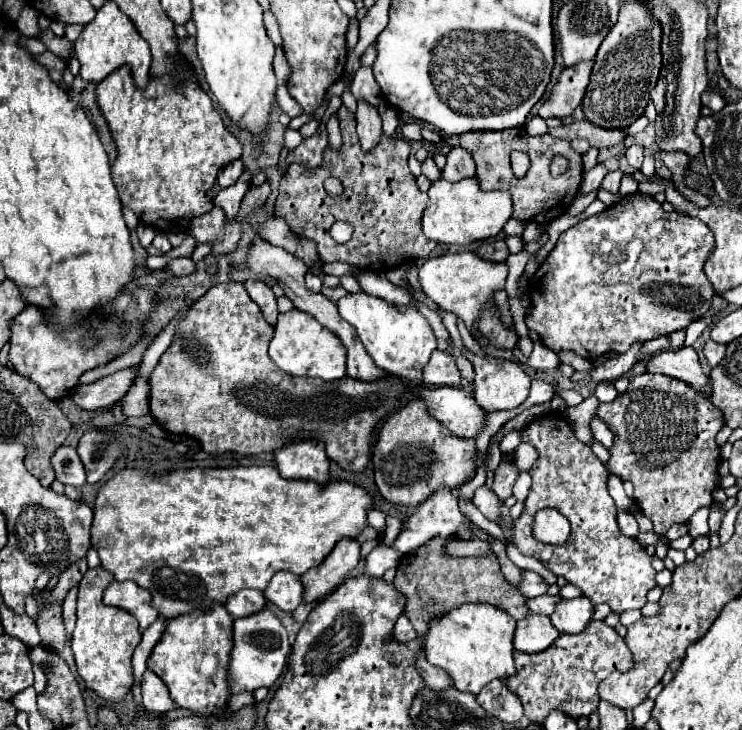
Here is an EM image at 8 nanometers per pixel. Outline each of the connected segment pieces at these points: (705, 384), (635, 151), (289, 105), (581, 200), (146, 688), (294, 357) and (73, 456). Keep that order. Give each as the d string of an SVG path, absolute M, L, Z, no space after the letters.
M683 346L677 352L675 350L663 350L659 354L653 354L645 362L645 368L651 374L669 374L673 378L685 380L693 388L705 392L709 397L711 396L710 377L703 374L703 370L699 366L697 352L689 346Z
M631 146L625 150L625 156L627 156L627 162L629 166L633 166L635 170L641 168L641 162L643 162L643 148L641 146Z
M286 85L277 86L277 106L279 106L287 116L291 116L291 118L303 114L301 106L299 106L291 96L289 96Z
M596 190L587 194L577 196L566 212L571 216L581 214L596 199Z
M145 670L141 690L143 690L143 706L147 712L163 714L163 712L175 710L175 702L169 696L167 686L151 670Z
M297 308L279 314L275 324L275 334L269 344L269 358L291 376L315 376L321 380L337 380L345 376L345 356L347 348L329 328L321 326L311 314Z
M59 446L51 456L51 464L59 482L71 484L75 488L85 484L85 468L73 446Z

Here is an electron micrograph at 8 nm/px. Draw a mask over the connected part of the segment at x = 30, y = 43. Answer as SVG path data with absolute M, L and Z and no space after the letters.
M21 35L21 46L25 46L34 55L41 54L47 50L44 43L36 38L27 38L25 35Z

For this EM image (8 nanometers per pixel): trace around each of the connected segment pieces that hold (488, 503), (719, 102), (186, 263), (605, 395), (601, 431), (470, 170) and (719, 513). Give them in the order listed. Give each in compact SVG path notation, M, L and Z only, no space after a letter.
M481 486L481 488L475 492L473 504L483 512L483 516L485 516L487 520L499 522L499 518L501 518L501 500L495 496L495 492L491 492L489 488Z
M713 91L703 92L701 102L703 102L703 104L705 104L705 106L711 110L711 112L719 112L719 110L725 106L723 98L721 98L721 96L717 96L717 94L713 94Z
M175 258L175 260L169 260L167 266L165 266L167 272L173 272L175 276L187 276L195 270L195 264L191 258Z
M609 382L597 384L597 388L595 388L595 398L597 398L599 402L611 402L611 400L615 400L615 396L617 396L617 390L613 388L613 384L609 384Z
M597 416L593 417L590 422L590 427L593 436L595 436L605 448L609 448L611 440L613 440L613 434L609 432L609 428L605 428L605 424L601 422L601 419L597 418Z
M455 146L447 156L447 164L443 168L443 178L449 182L457 182L457 180L471 178L471 176L475 176L473 156L465 148Z
M711 504L709 510L711 510L709 512L709 528L711 528L711 532L717 532L719 526L721 526L721 520L725 516L725 510L721 506L717 506L717 504Z

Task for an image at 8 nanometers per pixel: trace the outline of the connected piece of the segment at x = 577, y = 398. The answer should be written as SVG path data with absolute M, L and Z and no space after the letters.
M555 386L555 394L561 396L561 398L567 402L567 406L575 406L575 404L583 402L583 396L581 396L577 390L567 390L567 388Z

